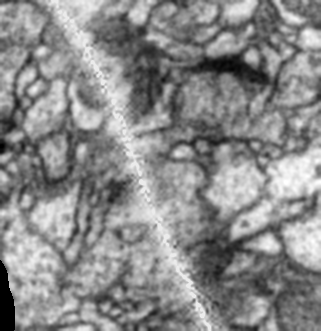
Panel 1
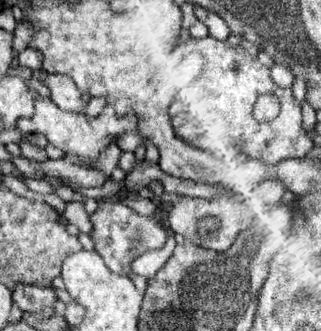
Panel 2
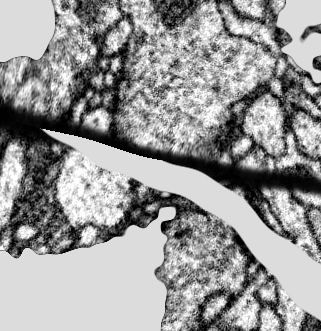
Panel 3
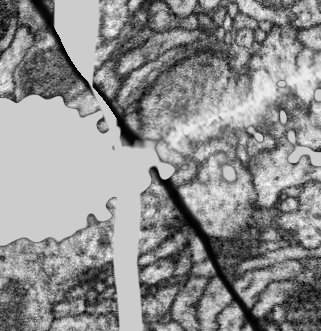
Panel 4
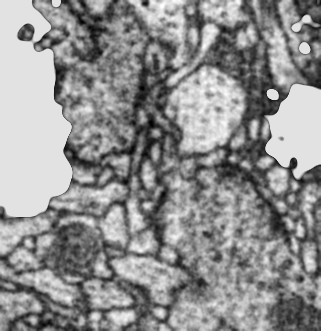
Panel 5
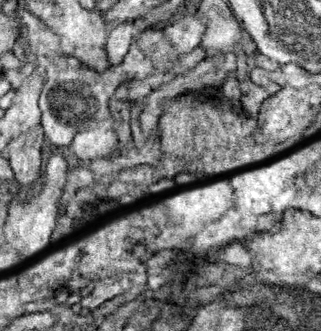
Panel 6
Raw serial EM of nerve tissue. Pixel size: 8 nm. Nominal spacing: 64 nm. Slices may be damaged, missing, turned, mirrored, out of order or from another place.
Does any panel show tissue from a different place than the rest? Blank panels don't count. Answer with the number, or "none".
2

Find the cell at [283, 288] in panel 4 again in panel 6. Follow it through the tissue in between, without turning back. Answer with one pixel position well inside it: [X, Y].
[229, 325]

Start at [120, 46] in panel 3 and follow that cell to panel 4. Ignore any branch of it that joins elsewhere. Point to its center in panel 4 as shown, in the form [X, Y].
[70, 307]

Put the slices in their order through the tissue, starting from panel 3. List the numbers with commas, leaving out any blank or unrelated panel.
3, 5, 4, 6, 1

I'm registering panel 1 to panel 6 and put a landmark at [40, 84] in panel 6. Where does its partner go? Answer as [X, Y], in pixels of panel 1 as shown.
[69, 71]

